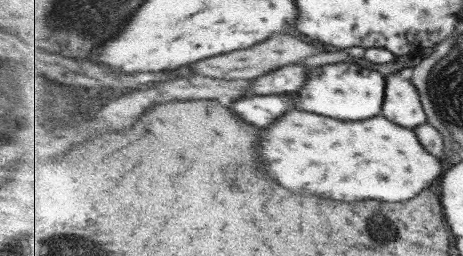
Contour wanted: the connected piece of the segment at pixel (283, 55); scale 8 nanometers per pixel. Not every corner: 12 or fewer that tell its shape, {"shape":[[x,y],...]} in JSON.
{"shape":[[295,35],[217,55],[193,71],[217,79],[257,79],[321,49]]}

